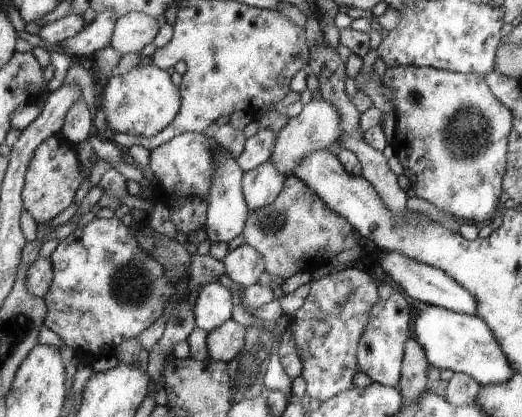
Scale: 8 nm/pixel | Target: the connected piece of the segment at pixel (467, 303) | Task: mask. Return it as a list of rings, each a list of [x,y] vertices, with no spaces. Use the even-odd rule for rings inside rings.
[[[398,252],[382,253],[378,258],[377,267],[388,273],[394,279],[394,283],[416,303],[440,306],[444,309],[470,314],[471,316],[477,313],[477,298],[473,293],[470,293],[465,286],[460,285],[453,277],[444,273],[441,269],[423,264]]]

